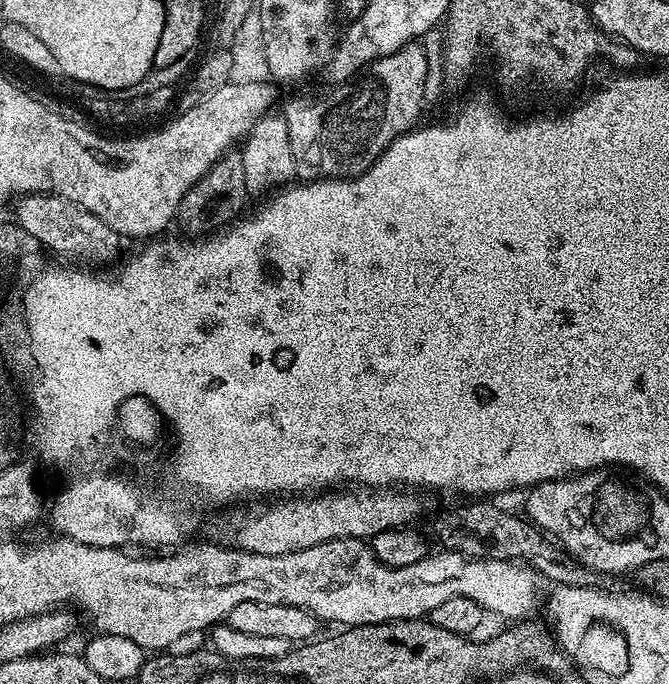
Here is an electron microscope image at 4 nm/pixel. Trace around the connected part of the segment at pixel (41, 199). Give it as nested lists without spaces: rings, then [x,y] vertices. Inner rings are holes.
[[[32,193],[28,196],[19,197],[15,203],[17,225],[23,229],[29,237],[38,244],[48,246],[52,251],[62,255],[59,257],[68,258],[64,256],[72,256],[78,258],[80,262],[87,262],[96,266],[100,266],[102,262],[112,261],[120,250],[122,238],[113,230],[112,227],[102,222],[96,214],[91,214],[90,210],[85,207],[78,206],[77,203],[70,202],[61,196],[50,195],[48,193]]]

